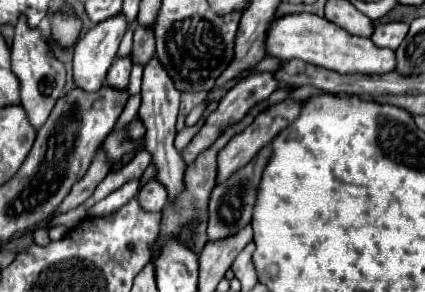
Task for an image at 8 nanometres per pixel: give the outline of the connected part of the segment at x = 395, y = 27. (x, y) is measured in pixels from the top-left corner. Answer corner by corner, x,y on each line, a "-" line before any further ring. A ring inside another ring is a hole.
389,22
389,24
379,24
371,36
371,40
375,42
375,46
379,48
391,48
395,50
403,38
407,36
409,24
405,22

